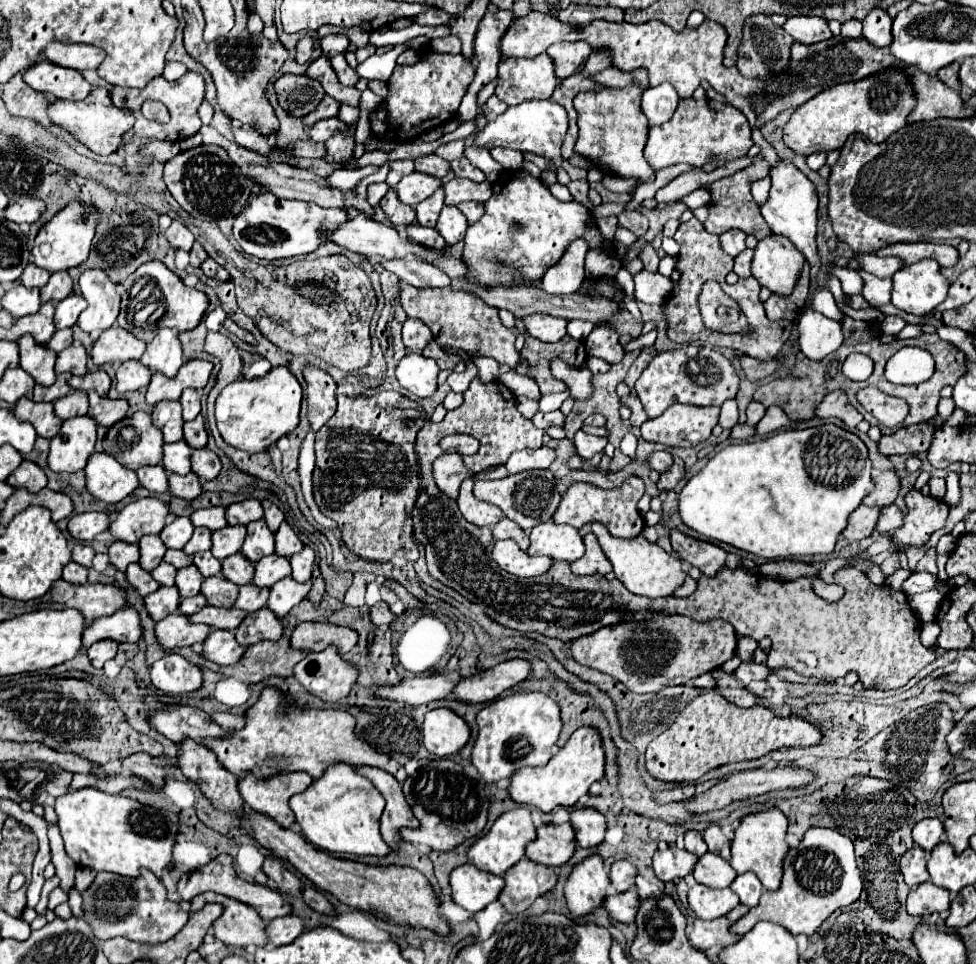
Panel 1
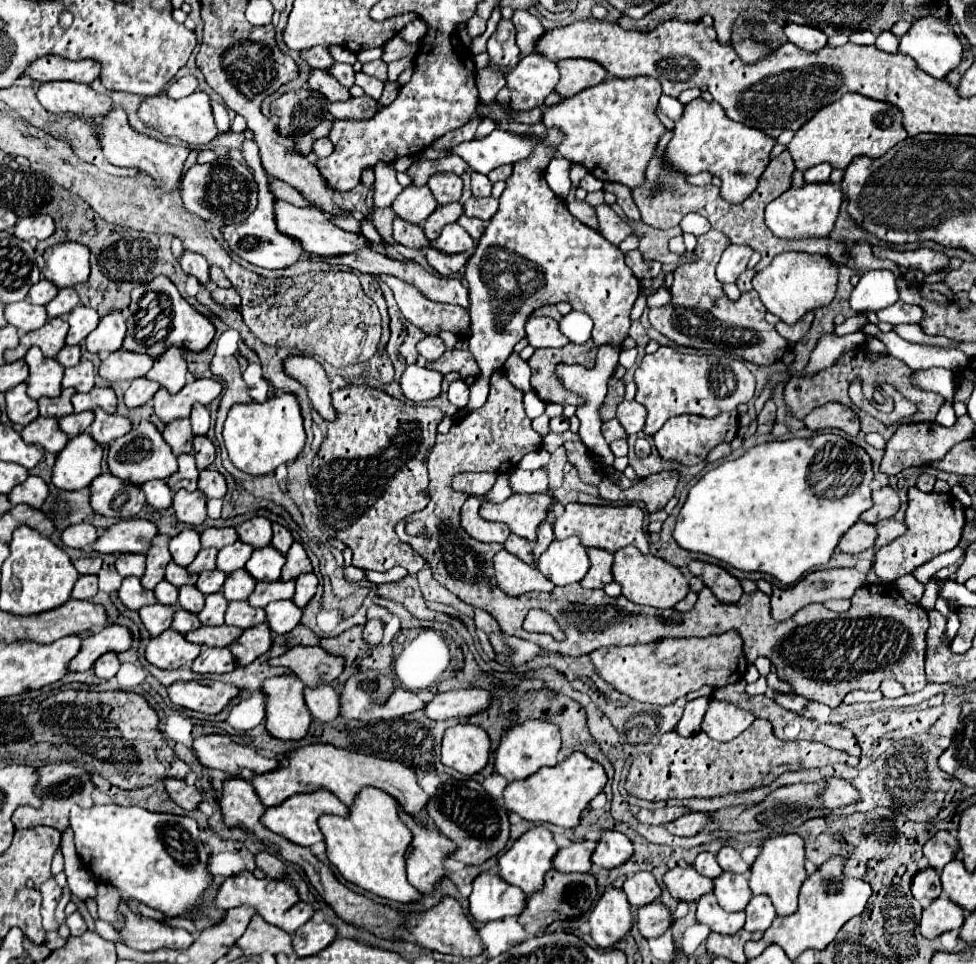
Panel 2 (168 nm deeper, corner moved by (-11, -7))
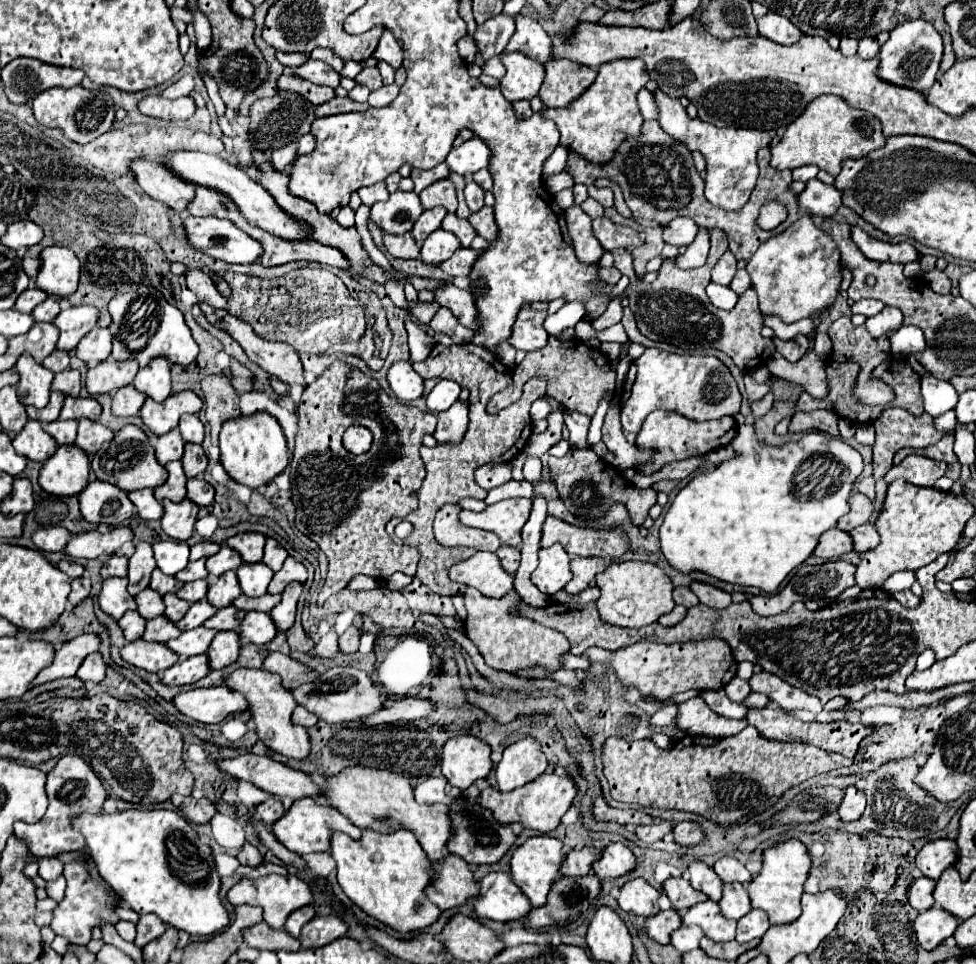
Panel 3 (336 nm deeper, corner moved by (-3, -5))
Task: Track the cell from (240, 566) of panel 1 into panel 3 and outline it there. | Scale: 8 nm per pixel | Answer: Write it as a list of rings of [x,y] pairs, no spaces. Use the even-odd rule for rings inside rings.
[[[225,572],[213,586],[209,586],[207,600],[209,600],[215,608],[225,608],[225,606],[229,606],[239,594],[241,594],[241,586],[239,586],[237,574],[235,574],[235,572]]]

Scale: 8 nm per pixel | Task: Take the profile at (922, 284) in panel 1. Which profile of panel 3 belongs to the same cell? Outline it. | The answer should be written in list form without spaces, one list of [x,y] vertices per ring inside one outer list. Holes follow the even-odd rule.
[[[859,300],[859,302],[853,302],[853,306],[851,306],[853,314],[865,314],[865,316],[875,316],[883,308],[885,308],[885,304],[879,300]]]

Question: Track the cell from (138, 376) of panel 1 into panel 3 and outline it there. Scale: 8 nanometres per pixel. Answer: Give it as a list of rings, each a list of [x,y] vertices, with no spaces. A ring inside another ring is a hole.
[[[123,386],[113,396],[113,414],[117,416],[135,416],[145,402],[145,394],[139,394],[135,386]]]

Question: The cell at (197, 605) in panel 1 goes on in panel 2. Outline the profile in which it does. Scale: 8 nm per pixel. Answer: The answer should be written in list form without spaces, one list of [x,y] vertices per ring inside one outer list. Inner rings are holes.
[[[175,608],[175,614],[173,614],[173,622],[171,622],[171,628],[177,630],[179,634],[187,634],[189,630],[197,630],[199,628],[199,618],[197,616],[191,616],[189,612],[183,612],[183,608]]]

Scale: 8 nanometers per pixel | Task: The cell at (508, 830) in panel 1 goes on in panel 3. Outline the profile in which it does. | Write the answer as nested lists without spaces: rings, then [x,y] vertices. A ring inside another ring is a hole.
[[[531,836],[527,838],[521,846],[515,848],[513,856],[511,856],[511,878],[513,882],[523,890],[523,894],[531,900],[531,906],[543,906],[545,900],[547,900],[547,892],[553,884],[553,880],[559,876],[559,866],[565,858],[565,852],[563,852],[563,844],[557,840],[557,838],[551,838],[551,836]]]

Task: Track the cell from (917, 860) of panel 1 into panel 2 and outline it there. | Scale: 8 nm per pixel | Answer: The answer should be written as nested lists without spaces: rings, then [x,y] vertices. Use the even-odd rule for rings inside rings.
[[[925,868],[923,872],[919,872],[919,874],[913,878],[911,892],[913,892],[913,896],[915,896],[923,906],[927,906],[927,904],[933,902],[935,898],[939,898],[939,896],[941,896],[939,872],[935,872],[933,868]]]

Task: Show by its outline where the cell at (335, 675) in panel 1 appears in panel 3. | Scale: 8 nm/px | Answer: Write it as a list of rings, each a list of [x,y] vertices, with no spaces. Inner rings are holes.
[[[297,706],[293,710],[293,722],[299,726],[305,726],[305,728],[311,728],[319,722],[319,718],[315,718],[315,714],[311,714],[309,710],[303,710],[303,706]]]

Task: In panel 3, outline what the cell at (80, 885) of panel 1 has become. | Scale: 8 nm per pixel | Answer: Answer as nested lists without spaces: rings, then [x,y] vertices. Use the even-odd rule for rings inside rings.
[[[119,920],[119,922],[115,924],[115,928],[119,930],[119,936],[121,936],[123,940],[129,940],[129,942],[135,940],[135,924],[133,924],[133,922]]]

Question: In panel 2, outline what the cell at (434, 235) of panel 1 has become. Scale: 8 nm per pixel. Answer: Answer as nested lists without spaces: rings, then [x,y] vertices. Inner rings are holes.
[[[433,246],[423,248],[423,254],[427,256],[427,262],[441,274],[441,276],[451,276],[465,268],[469,254],[459,254],[459,256],[441,256],[441,252],[435,252]]]

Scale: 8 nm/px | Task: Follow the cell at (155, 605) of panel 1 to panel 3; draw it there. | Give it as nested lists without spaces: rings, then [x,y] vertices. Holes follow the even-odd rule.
[[[129,610],[127,614],[123,614],[123,618],[119,618],[119,626],[125,630],[125,640],[127,642],[139,640],[143,636],[145,624],[147,624],[147,620],[139,618],[137,610]]]

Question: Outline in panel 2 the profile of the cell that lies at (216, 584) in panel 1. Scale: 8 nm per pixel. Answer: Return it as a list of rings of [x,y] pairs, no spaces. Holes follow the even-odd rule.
[[[217,592],[215,596],[205,596],[205,606],[199,612],[199,622],[203,626],[221,626],[223,624],[223,616],[227,610],[227,600],[221,596],[221,592]]]

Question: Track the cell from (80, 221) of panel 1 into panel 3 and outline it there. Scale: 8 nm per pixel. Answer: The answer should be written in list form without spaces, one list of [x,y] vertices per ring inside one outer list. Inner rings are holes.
[[[49,246],[41,252],[41,268],[35,282],[55,296],[69,296],[79,284],[79,258],[65,246]]]

